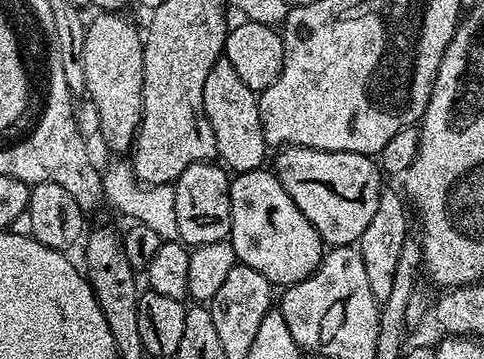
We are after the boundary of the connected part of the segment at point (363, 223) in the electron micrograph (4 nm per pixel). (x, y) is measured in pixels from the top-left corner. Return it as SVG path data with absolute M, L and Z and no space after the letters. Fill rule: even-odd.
M287 146L277 151L278 159L272 163L272 169L278 175L280 184L284 184L284 192L292 196L296 208L304 212L304 220L316 228L327 247L354 246L358 237L368 228L368 223L376 213L376 204L380 204L380 196L384 189L384 175L379 163L371 155L356 152L332 152L317 150L303 146Z

